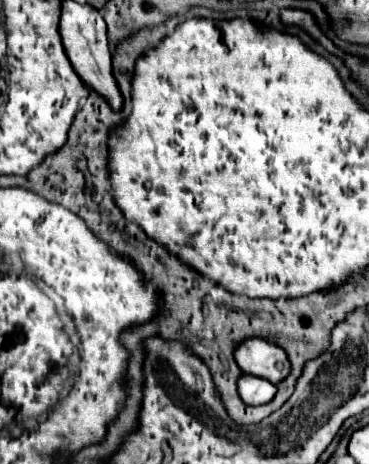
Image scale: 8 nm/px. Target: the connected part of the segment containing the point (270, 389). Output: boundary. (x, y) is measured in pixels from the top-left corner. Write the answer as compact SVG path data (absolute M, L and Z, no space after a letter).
M242 374L238 380L240 398L252 406L266 404L276 396L276 386L264 378L256 378L252 374Z

